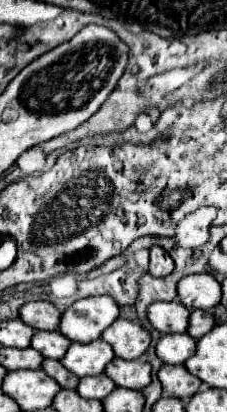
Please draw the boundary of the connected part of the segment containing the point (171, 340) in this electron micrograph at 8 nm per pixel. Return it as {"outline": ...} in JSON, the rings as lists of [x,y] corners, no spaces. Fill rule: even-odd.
{"outline":[[[169,333],[159,339],[155,349],[163,363],[179,365],[197,351],[197,339],[189,337],[189,333]]]}

